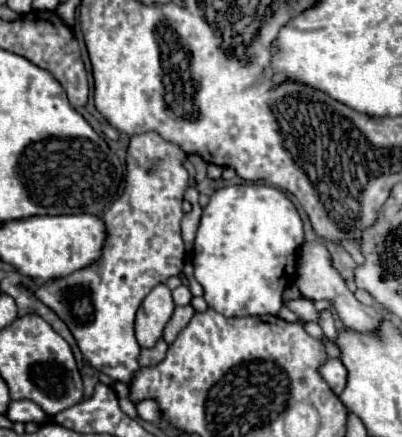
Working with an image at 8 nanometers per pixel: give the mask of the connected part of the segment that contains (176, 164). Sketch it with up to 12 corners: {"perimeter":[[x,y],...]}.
{"perimeter":[[128,145],[102,259],[40,283],[100,373],[130,385],[134,315],[180,275],[186,153]]}

